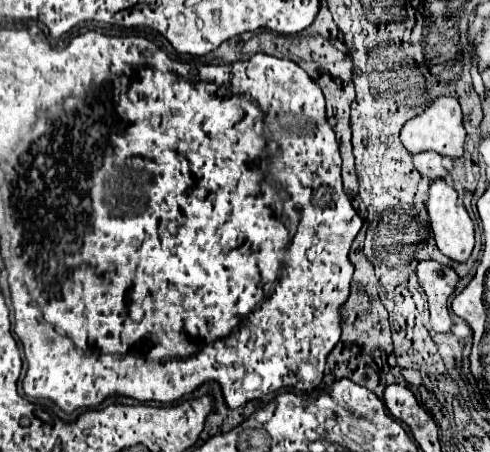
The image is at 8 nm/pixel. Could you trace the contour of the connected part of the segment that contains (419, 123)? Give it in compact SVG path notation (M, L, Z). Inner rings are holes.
M438 97L438 99L434 99L420 115L412 117L410 121L406 121L402 125L400 139L402 139L404 147L410 153L418 153L418 151L430 149L430 151L436 151L440 155L460 157L462 151L464 151L464 139L466 139L466 131L462 127L460 103L454 97Z

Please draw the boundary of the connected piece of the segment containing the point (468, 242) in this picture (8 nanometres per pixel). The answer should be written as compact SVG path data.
M438 179L438 181L430 183L426 211L430 217L430 227L432 227L438 249L454 261L466 261L474 247L474 225L472 225L472 219L468 217L466 209L460 203L458 191L452 185L448 185L446 179Z

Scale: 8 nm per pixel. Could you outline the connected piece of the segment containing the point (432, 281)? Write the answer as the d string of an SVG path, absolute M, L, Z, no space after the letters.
M428 259L416 263L416 277L418 277L418 285L428 297L432 329L438 333L448 333L448 329L452 327L448 303L460 281L458 273L450 267L442 267L440 263Z

